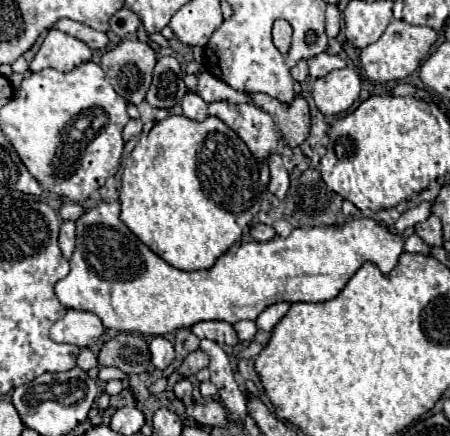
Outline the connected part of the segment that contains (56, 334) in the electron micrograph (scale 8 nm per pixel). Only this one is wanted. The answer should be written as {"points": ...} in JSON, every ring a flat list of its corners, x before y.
{"points":[[68,309,66,315,58,319,50,329,52,341,72,343,78,347,92,347,102,333,104,325,94,313,74,311,74,309]]}

